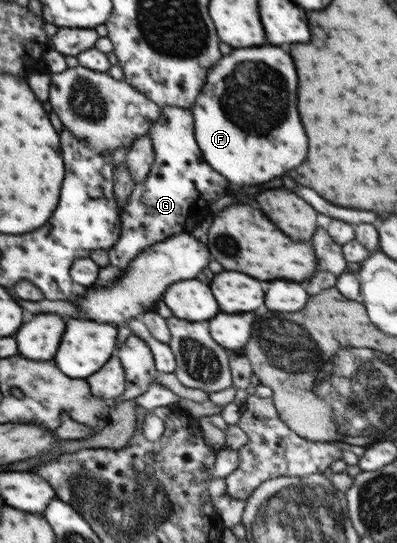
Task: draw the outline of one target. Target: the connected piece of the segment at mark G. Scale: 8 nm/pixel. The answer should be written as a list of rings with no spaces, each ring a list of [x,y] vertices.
[[[163,106],[161,117],[155,120],[147,136],[155,152],[151,170],[146,181],[134,184],[134,190],[124,204],[124,213],[120,214],[122,231],[119,240],[108,251],[109,262],[100,267],[92,288],[110,286],[153,244],[181,233],[191,233],[201,208],[209,207],[213,200],[227,194],[227,179],[205,162],[195,140],[190,109]]]

